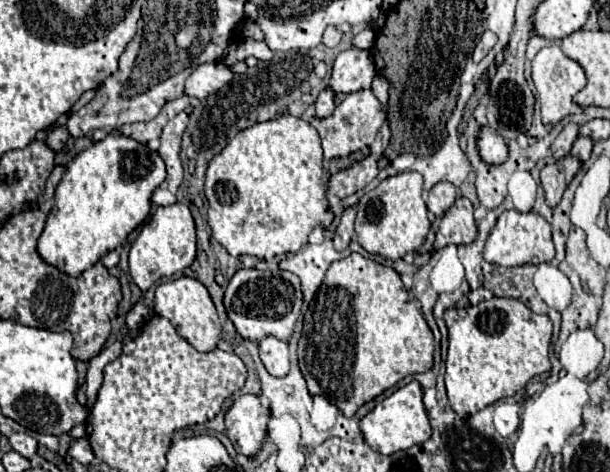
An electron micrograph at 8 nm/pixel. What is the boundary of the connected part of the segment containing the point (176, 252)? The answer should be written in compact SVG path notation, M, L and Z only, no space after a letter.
M173 204L173 206L159 206L157 212L147 220L131 244L129 252L129 272L133 282L147 292L159 278L169 278L187 266L193 264L195 260L195 224L193 216L189 212L189 206L185 204Z

